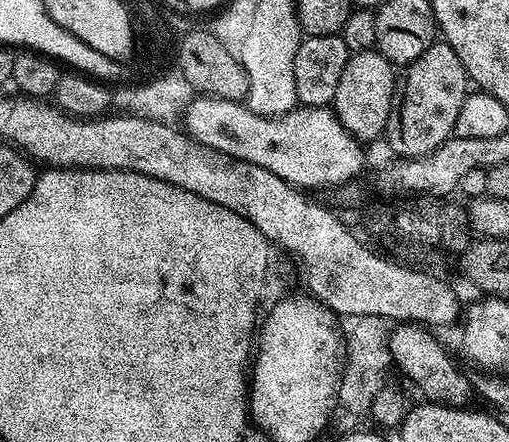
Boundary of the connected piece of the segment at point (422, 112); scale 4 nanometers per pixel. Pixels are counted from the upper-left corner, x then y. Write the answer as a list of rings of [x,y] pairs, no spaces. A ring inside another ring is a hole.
[[[435,41],[418,59],[408,63],[404,71],[393,101],[393,112],[385,126],[385,135],[394,156],[414,159],[439,149],[454,138],[455,120],[459,117],[459,109],[463,109],[471,84],[463,69],[463,61],[459,61],[455,49],[444,41]]]

